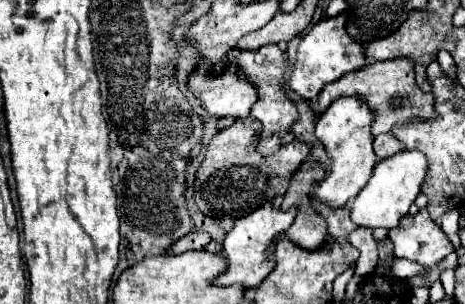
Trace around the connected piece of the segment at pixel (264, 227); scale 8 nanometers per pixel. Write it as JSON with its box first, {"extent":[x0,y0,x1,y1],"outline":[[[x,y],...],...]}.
{"extent":[214,204,296,288],"outline":[[[264,204],[262,208],[258,208],[258,212],[250,212],[250,216],[242,216],[240,220],[236,220],[234,228],[226,234],[224,240],[224,254],[228,258],[228,268],[214,280],[214,284],[216,286],[244,284],[246,288],[258,286],[274,268],[274,244],[280,238],[280,234],[284,234],[290,228],[294,216],[296,208],[276,210],[272,204]]]}

